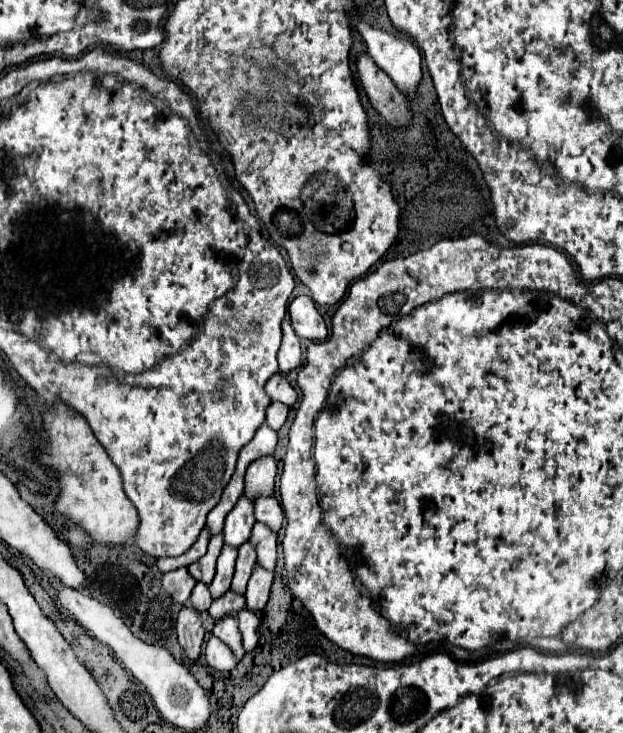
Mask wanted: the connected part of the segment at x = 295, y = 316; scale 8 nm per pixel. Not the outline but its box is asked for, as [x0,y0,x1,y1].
[289,296,327,340]

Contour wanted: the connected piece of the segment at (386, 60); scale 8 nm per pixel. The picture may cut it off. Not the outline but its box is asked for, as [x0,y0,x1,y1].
[353,14,421,100]

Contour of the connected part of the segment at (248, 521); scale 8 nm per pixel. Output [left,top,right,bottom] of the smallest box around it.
[223,496,255,548]

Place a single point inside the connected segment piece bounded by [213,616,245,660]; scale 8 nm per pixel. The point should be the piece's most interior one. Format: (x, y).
(226, 630)

